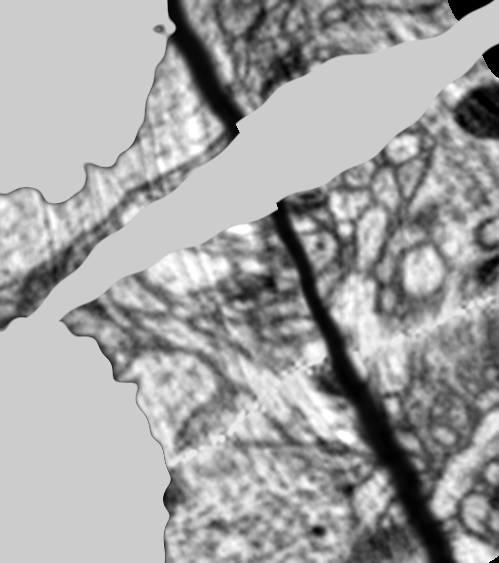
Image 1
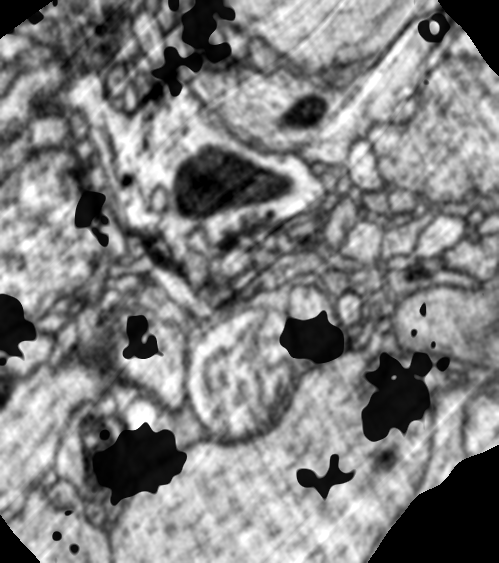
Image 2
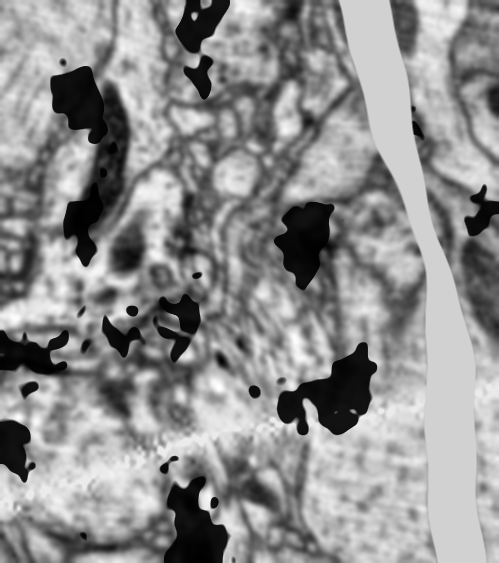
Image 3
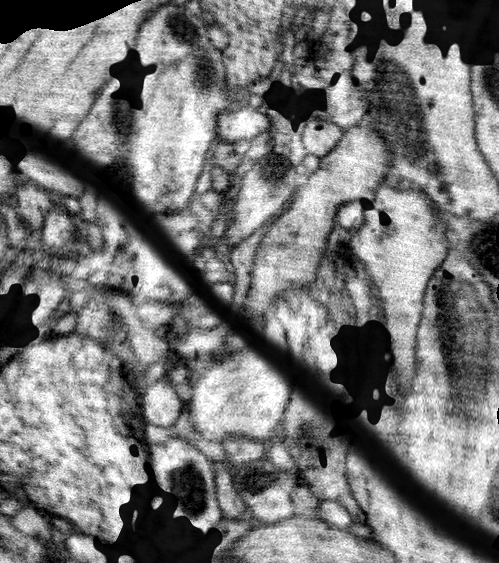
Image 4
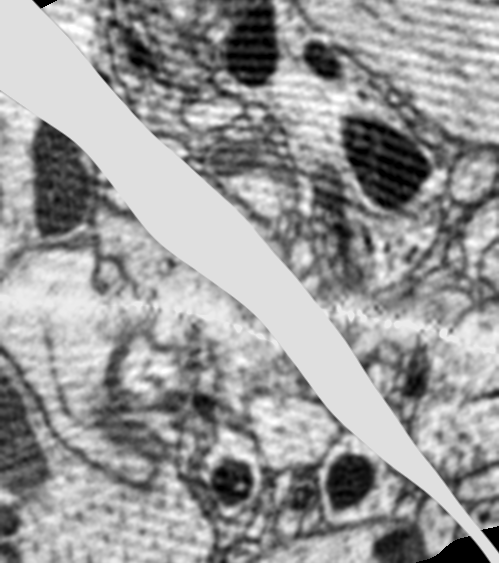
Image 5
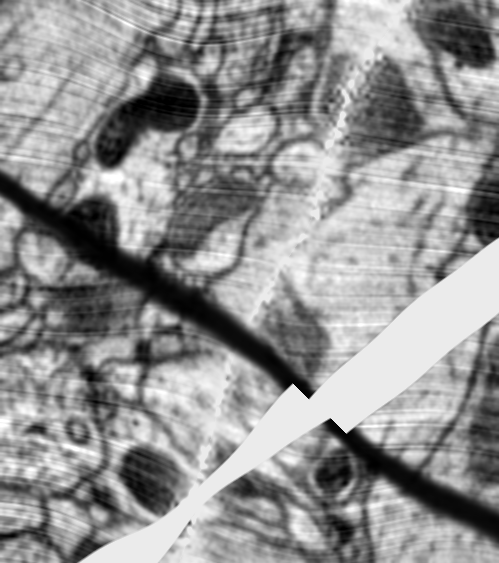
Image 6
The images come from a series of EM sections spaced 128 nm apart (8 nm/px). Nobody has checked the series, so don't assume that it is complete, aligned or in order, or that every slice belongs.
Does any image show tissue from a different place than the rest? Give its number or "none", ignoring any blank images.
none

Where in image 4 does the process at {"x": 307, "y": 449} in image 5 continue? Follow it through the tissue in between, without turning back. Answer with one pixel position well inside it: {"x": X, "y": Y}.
{"x": 248, "y": 392}

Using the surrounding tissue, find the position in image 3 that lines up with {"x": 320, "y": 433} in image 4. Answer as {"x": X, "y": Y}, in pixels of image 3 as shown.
{"x": 277, "y": 463}

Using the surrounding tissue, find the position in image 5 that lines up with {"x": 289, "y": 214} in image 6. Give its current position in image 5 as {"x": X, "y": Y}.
{"x": 135, "y": 251}

